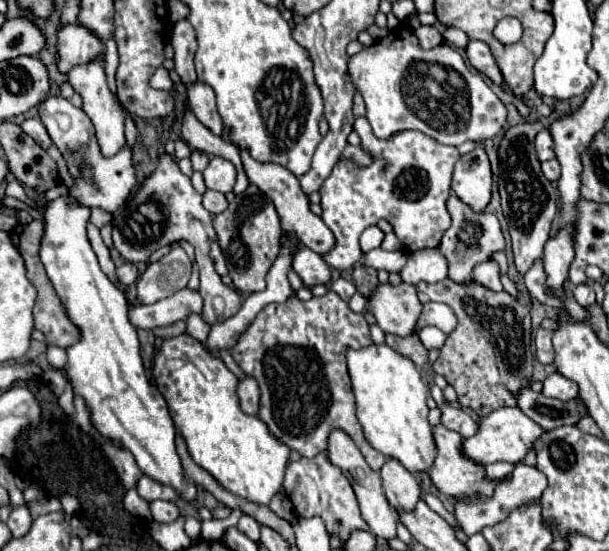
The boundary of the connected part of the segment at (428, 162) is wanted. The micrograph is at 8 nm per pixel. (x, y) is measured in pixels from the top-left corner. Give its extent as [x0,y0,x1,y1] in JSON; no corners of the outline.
[319,118,461,270]

